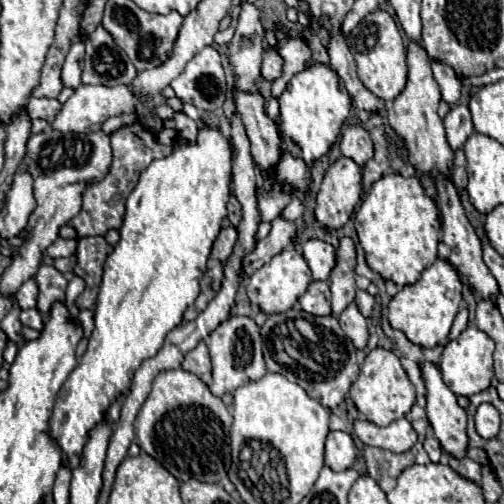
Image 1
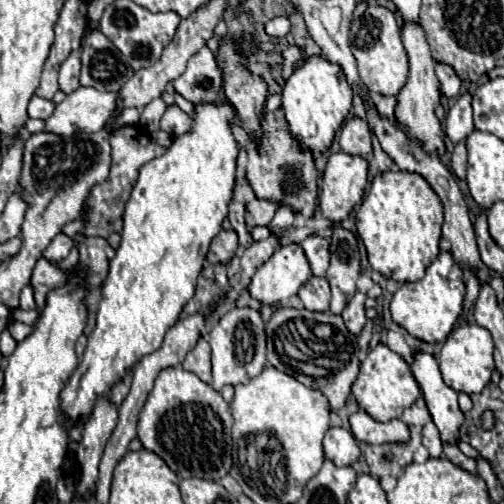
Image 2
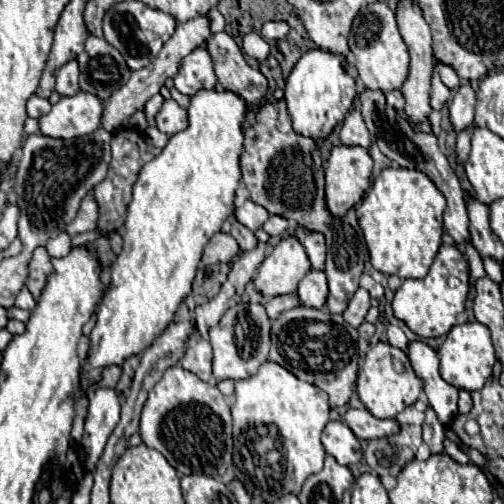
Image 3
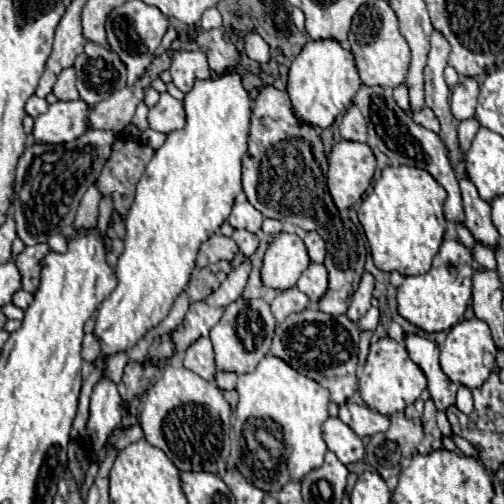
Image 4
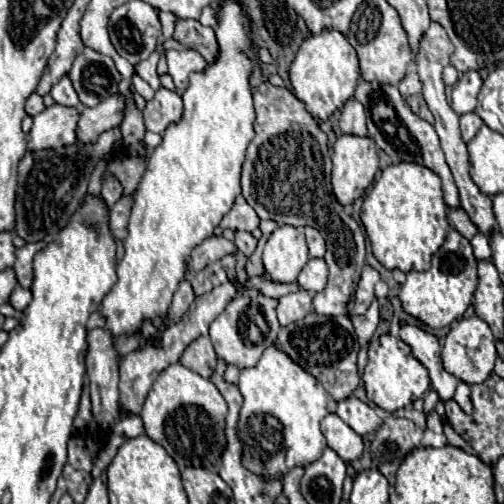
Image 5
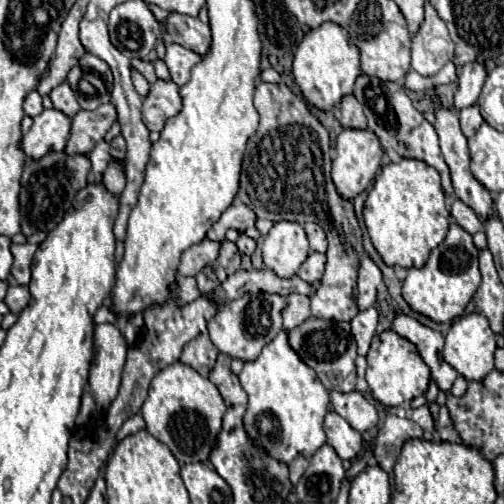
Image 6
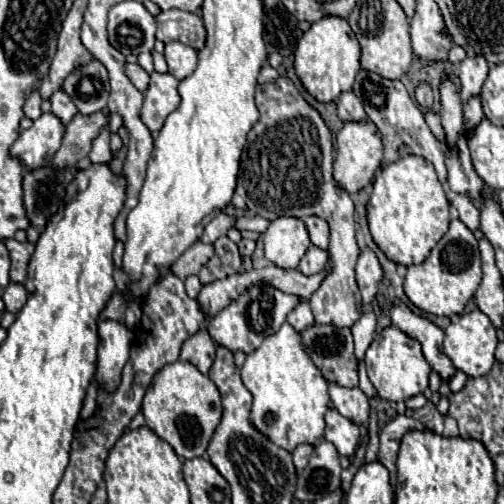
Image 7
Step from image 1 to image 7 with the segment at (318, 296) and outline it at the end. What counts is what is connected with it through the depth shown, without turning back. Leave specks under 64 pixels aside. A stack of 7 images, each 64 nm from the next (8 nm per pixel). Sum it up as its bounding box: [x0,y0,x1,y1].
[300,246,328,274]

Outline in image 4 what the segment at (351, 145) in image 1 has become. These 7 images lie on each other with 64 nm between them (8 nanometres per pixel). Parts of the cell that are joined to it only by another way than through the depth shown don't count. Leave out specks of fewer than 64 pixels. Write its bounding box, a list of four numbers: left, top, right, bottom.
[340,104,368,142]

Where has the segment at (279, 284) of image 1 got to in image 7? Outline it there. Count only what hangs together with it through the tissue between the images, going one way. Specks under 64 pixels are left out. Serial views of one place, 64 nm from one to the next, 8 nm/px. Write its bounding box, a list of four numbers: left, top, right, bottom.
[262,216,310,268]

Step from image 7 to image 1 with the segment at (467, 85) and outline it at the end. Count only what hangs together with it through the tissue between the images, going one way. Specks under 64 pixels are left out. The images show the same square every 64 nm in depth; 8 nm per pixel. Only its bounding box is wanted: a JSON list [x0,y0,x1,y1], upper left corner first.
[444,104,474,150]

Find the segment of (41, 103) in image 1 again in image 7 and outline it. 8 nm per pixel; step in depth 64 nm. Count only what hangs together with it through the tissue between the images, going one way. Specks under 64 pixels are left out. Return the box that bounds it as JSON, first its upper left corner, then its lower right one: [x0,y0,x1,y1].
[24,90,42,120]

